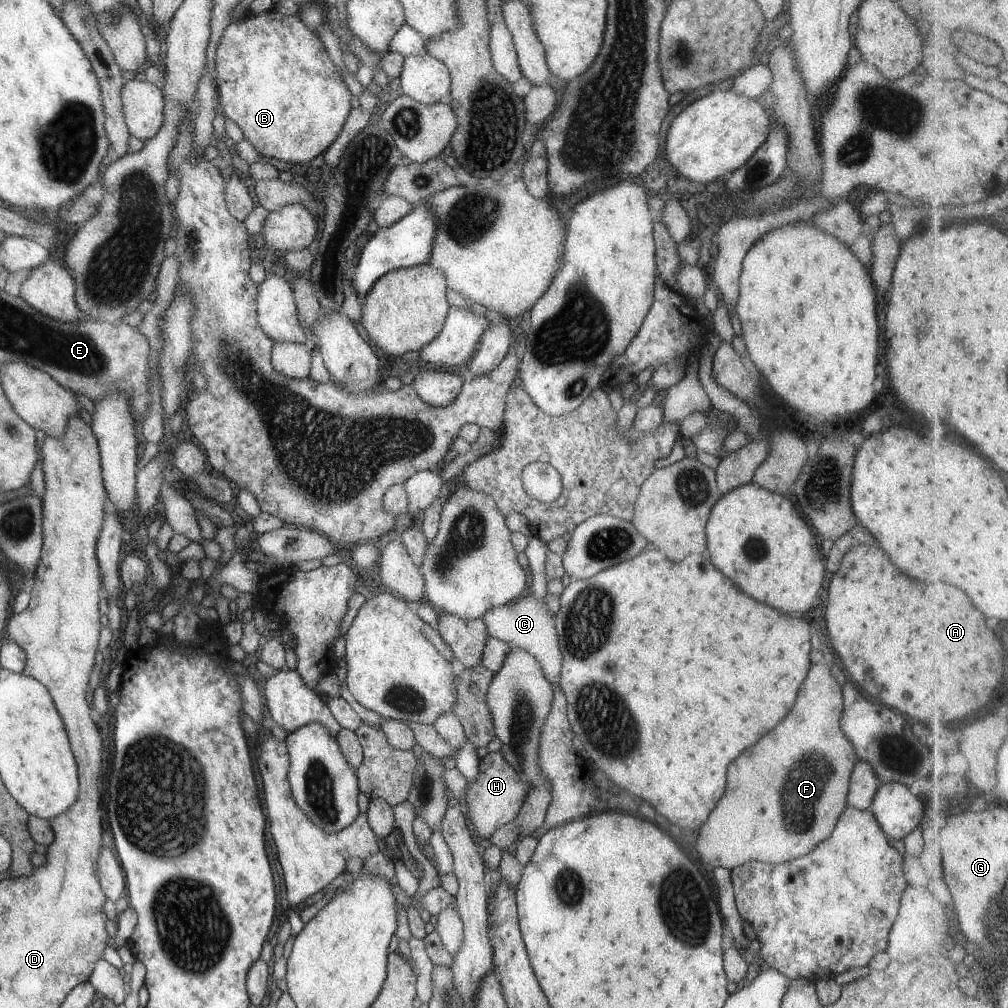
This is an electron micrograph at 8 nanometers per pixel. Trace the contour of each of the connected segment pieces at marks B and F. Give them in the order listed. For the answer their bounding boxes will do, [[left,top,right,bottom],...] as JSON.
[[215,8,351,164],[695,661,858,872]]

